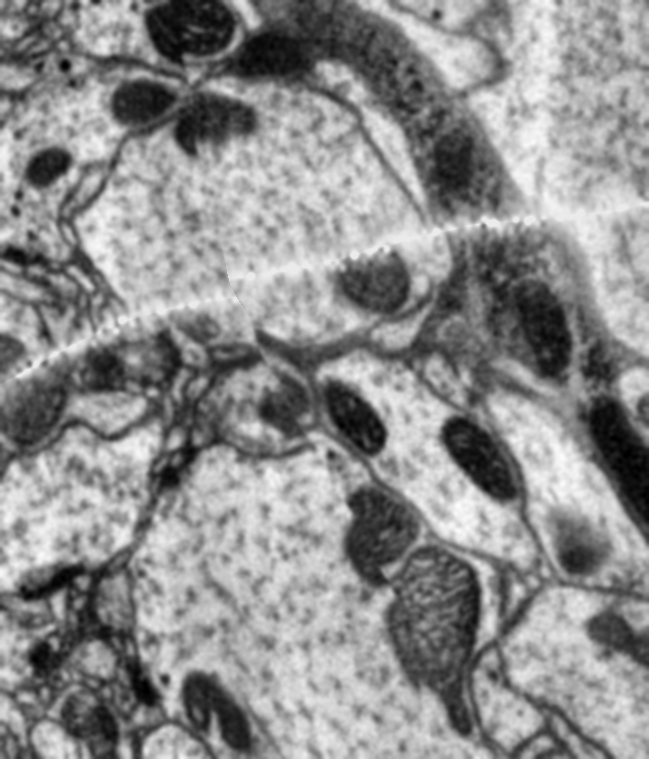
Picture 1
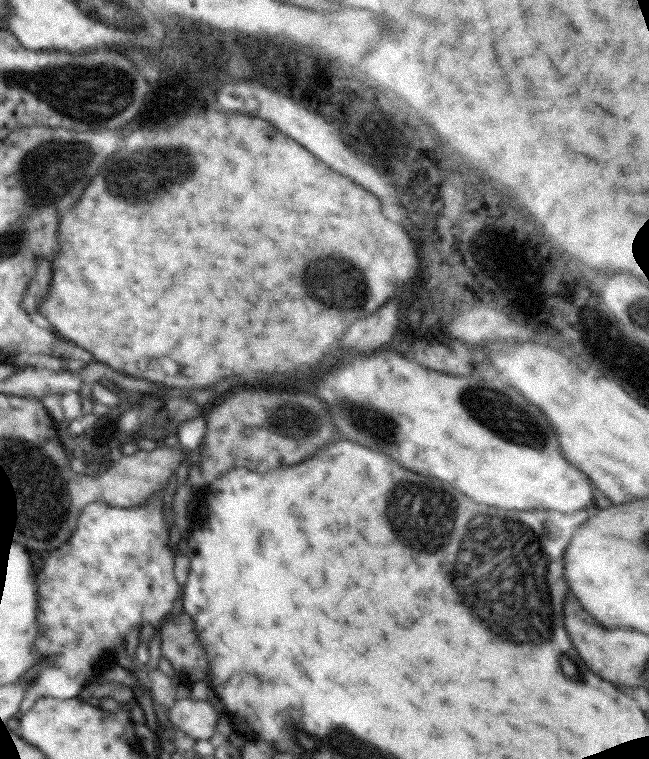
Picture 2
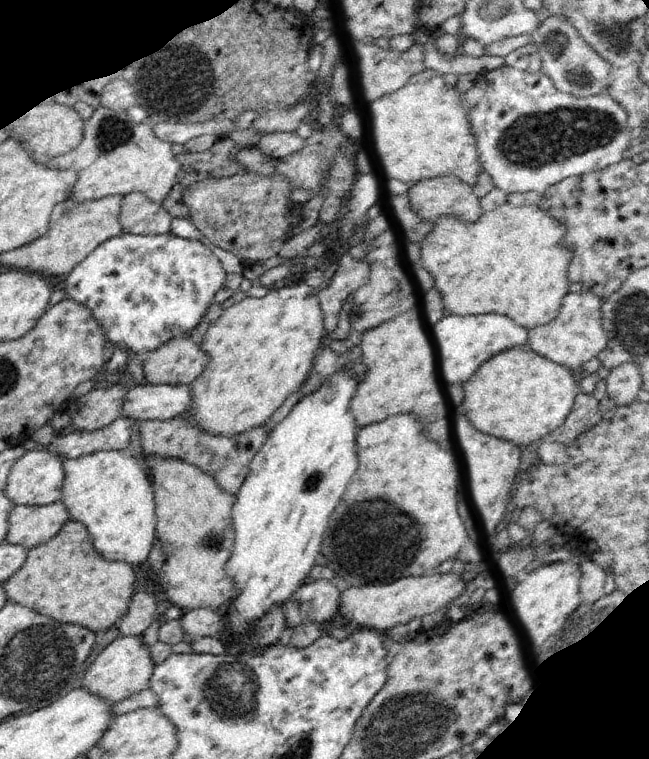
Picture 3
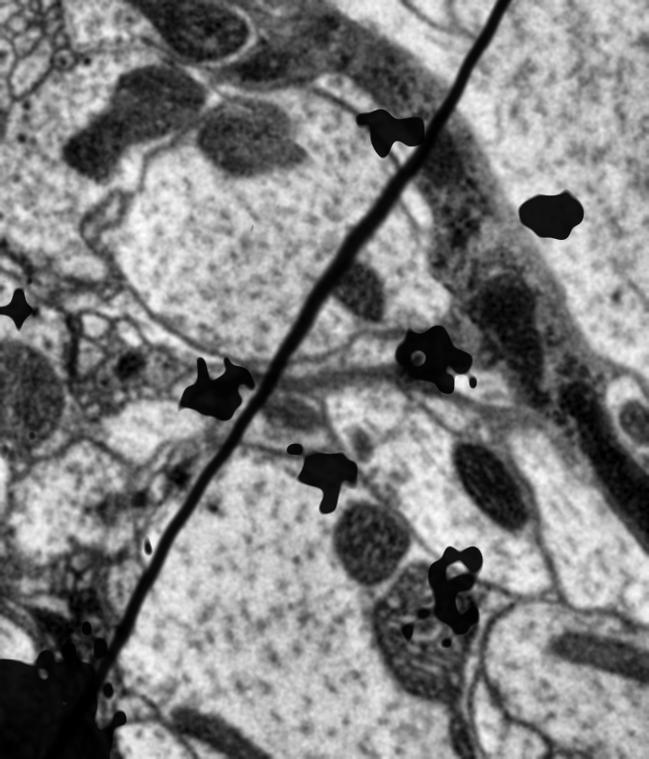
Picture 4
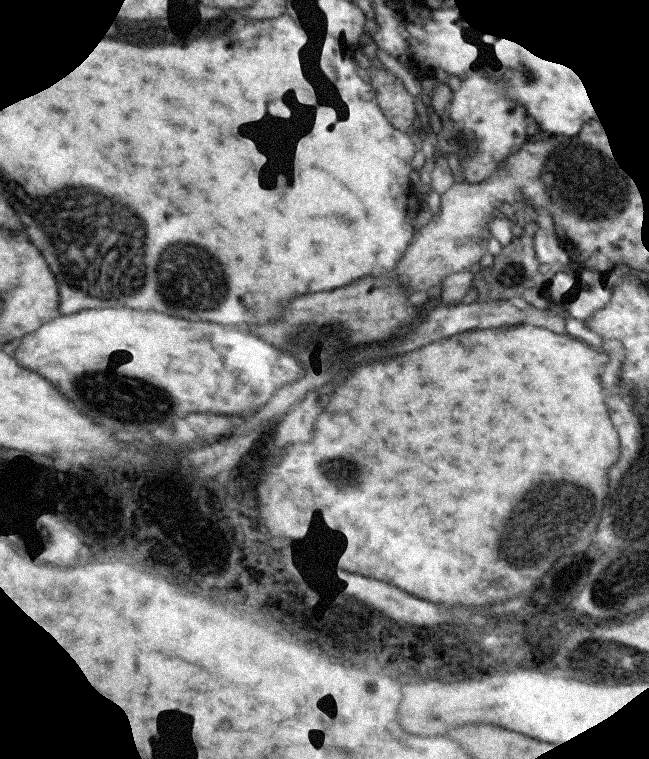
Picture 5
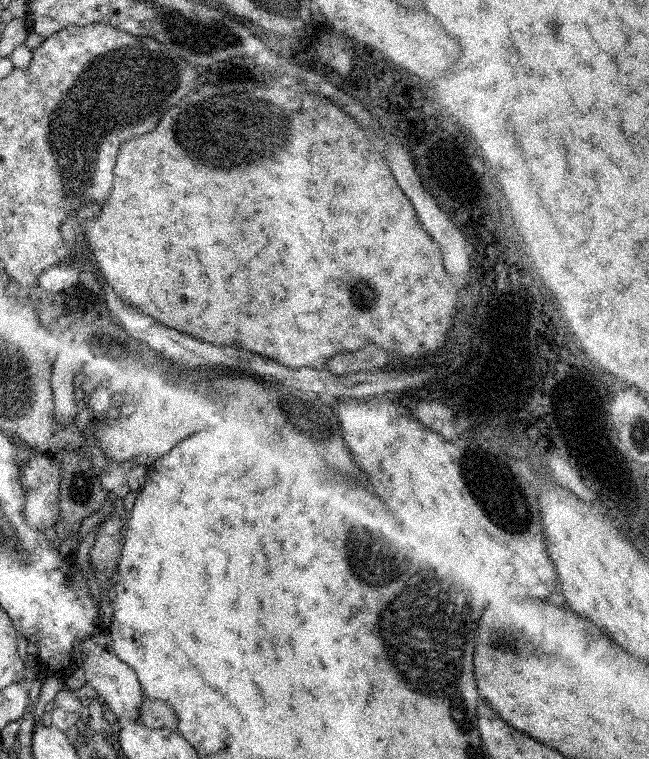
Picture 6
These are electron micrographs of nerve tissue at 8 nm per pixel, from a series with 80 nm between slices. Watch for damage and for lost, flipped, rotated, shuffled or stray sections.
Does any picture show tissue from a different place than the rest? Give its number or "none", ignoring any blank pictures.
3

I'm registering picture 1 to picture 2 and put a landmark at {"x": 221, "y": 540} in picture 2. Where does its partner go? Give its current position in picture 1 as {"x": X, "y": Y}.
{"x": 185, "y": 503}

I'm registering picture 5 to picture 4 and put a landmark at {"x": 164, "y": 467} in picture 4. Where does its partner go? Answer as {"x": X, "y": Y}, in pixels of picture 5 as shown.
{"x": 426, "y": 212}

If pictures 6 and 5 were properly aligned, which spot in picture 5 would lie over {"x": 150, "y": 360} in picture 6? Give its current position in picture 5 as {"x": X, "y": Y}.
{"x": 467, "y": 293}

